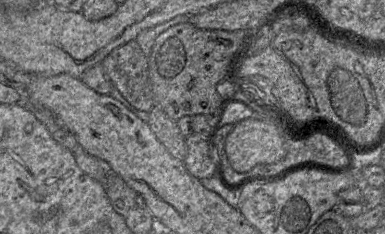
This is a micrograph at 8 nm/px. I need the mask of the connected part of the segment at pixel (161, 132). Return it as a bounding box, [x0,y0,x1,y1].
[148,107,186,161]

